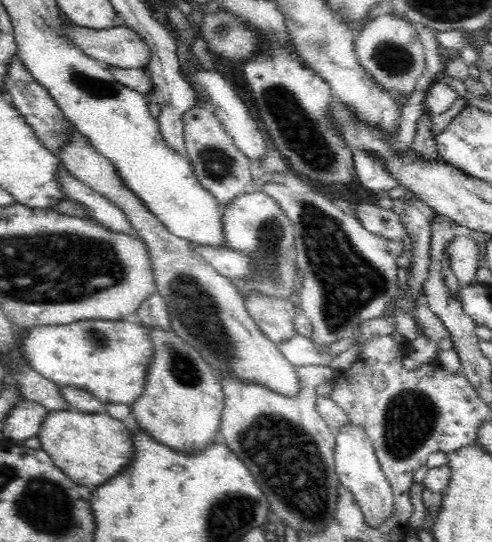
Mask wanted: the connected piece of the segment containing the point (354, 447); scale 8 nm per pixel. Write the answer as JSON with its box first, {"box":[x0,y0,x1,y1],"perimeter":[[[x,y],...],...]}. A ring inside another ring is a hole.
{"box":[334,423,394,526],"perimeter":[[[347,423],[334,432],[335,437],[335,466],[339,481],[349,489],[364,514],[368,526],[381,526],[391,518],[394,512],[394,494],[391,485],[380,467],[373,443],[361,425]]]}

